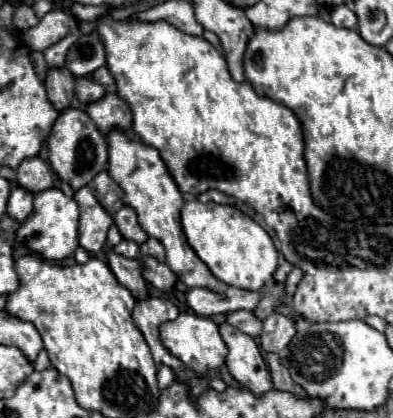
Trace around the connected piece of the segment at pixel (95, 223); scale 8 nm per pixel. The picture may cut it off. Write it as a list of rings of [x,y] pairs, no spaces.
[[[83,186],[75,192],[75,200],[79,204],[79,244],[87,252],[99,252],[105,248],[107,230],[113,224],[113,218],[103,210],[93,192]]]

